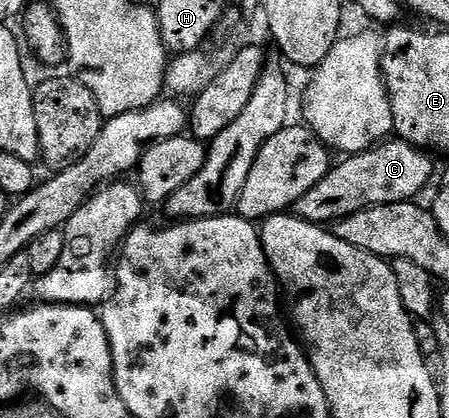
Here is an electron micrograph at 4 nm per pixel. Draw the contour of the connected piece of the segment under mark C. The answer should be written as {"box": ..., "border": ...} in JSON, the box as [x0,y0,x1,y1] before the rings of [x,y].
{"box":[294,138,432,226],"border":[[[389,138],[374,148],[367,148],[364,152],[348,154],[343,157],[341,164],[333,163],[328,173],[314,186],[314,190],[306,190],[302,198],[294,205],[295,215],[301,220],[309,220],[311,224],[331,226],[337,220],[345,220],[350,214],[358,214],[374,206],[387,204],[406,204],[417,199],[416,195],[432,180],[432,160],[423,148],[416,148],[410,142],[399,138]]]}

